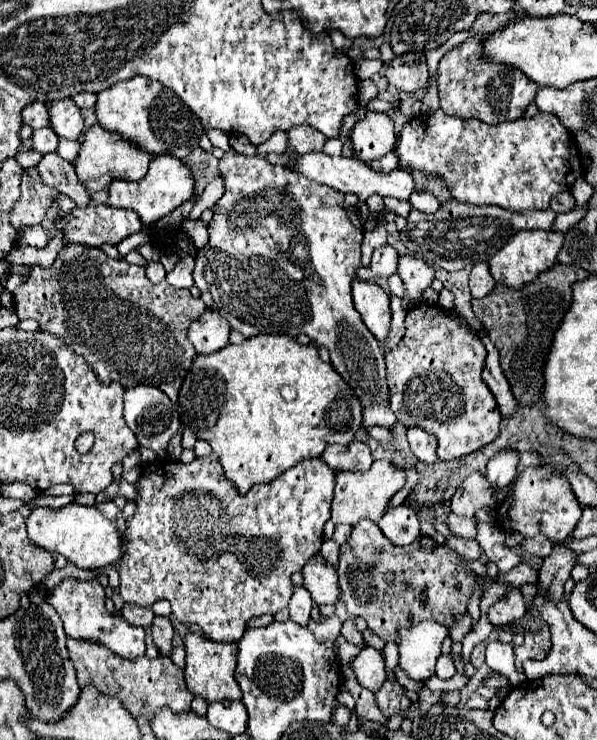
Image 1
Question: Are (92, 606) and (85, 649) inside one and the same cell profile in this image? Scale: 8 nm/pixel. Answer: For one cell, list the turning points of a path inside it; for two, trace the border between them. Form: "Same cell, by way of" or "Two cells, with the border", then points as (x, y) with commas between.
Two cells, with the border (67, 637), (97, 641), (97, 643), (102, 643), (105, 647), (112, 650), (114, 654), (125, 659), (133, 660), (145, 654)

